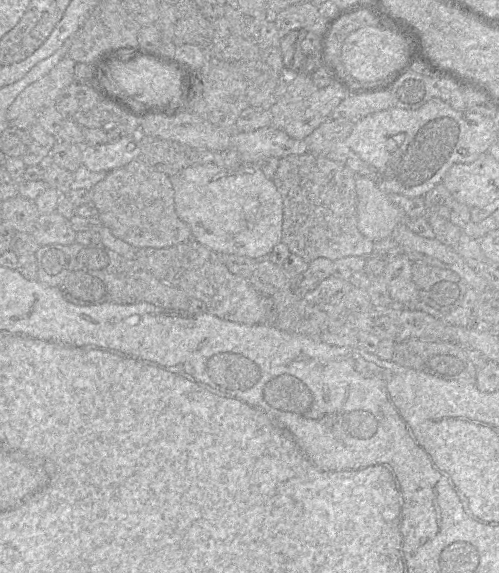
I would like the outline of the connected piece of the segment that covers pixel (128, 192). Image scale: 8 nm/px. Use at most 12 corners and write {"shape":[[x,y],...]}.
{"shape":[[134,160],[91,189],[97,217],[137,250],[192,239],[171,178]]}

